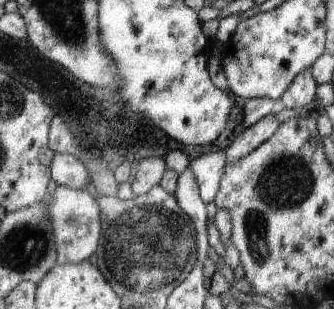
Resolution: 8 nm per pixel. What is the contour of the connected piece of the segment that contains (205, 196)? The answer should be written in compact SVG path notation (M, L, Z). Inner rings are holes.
M223 150L200 155L190 161L188 167L198 182L199 196L204 203L214 201L218 195L227 164Z

